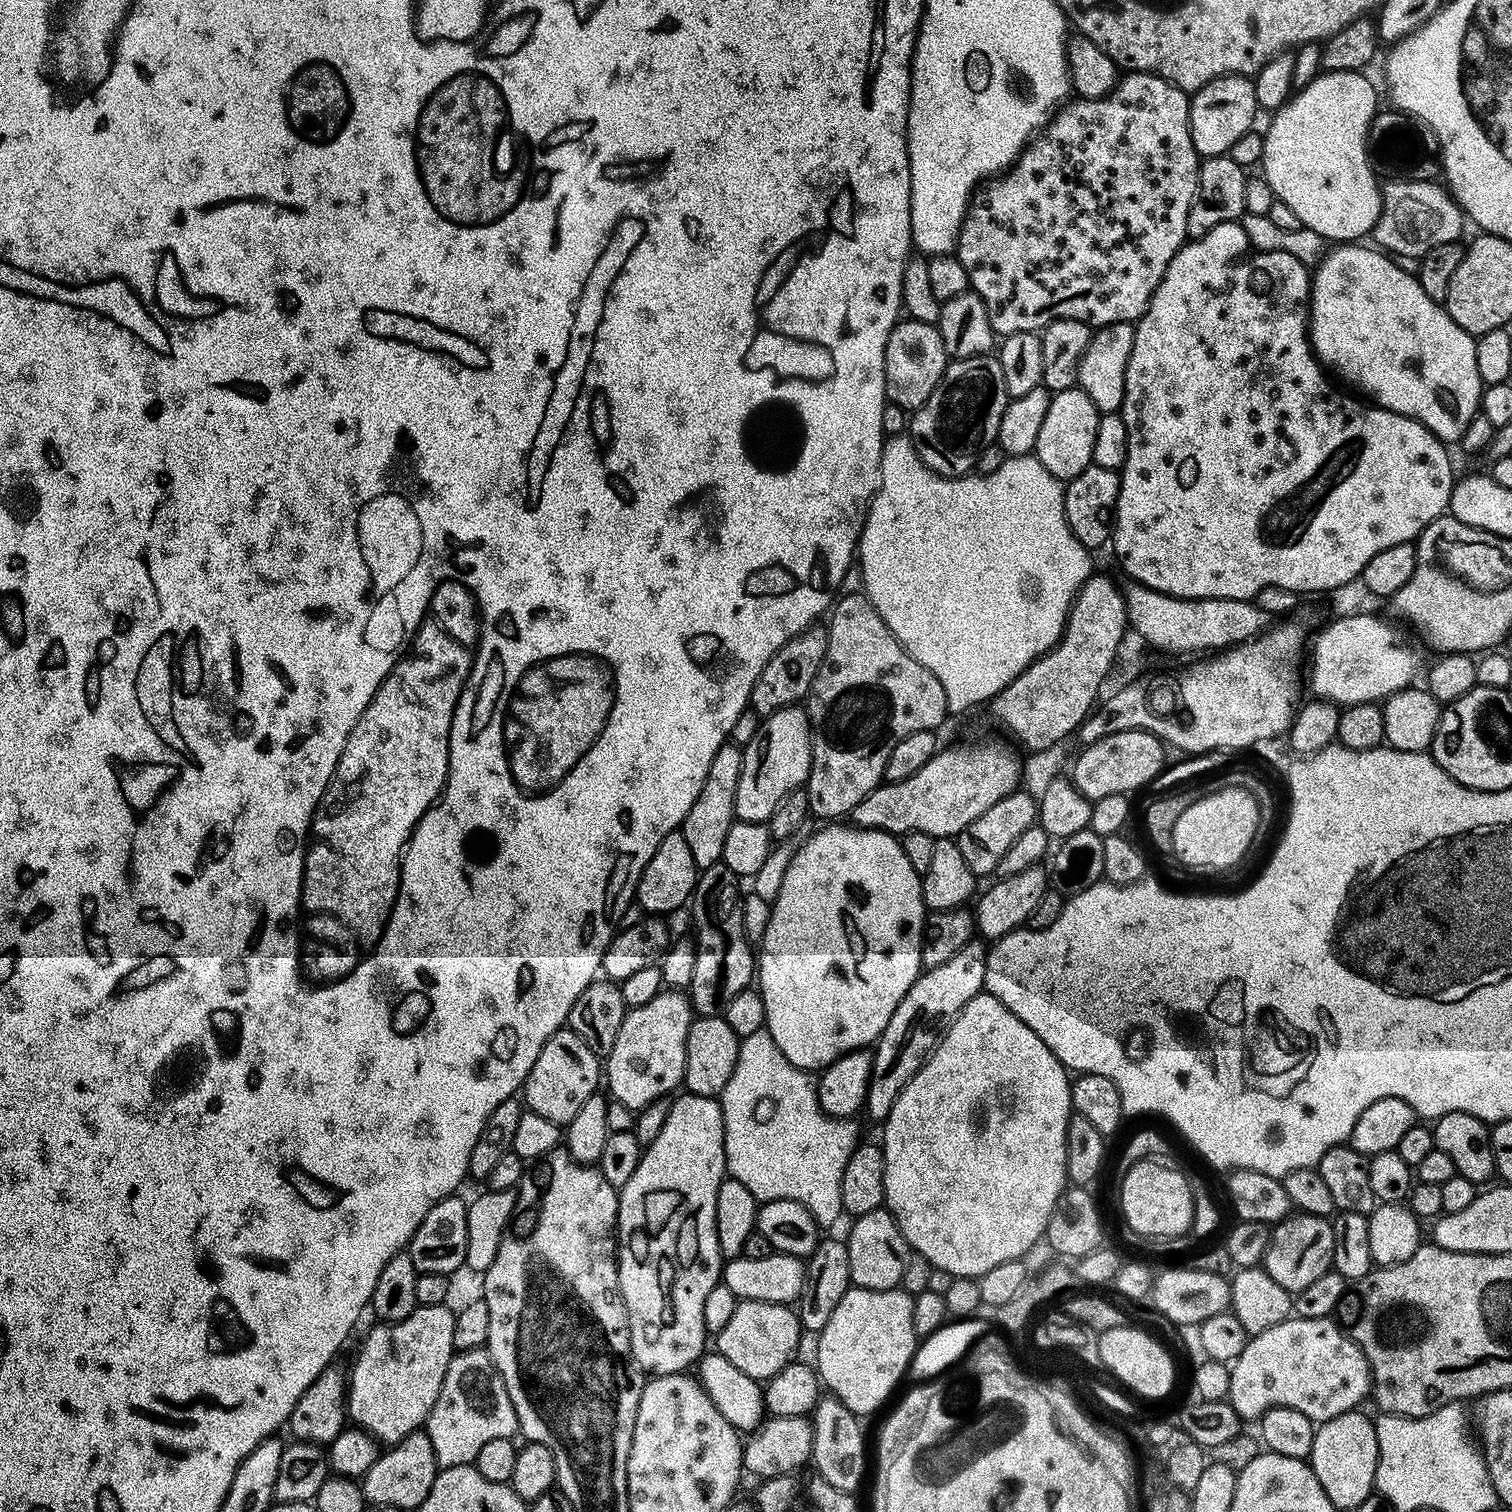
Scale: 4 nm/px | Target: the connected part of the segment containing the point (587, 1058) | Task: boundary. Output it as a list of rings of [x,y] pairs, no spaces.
[[[565,1026],[548,1039],[546,1046],[542,1046],[542,1054],[538,1054],[538,1062],[530,1066],[530,1074],[524,1079],[522,1100],[527,1111],[542,1114],[542,1118],[550,1118],[550,1122],[566,1126],[574,1114],[582,1110],[586,1098],[597,1095],[599,1084],[601,1087],[601,1057],[594,1055],[590,1046]]]

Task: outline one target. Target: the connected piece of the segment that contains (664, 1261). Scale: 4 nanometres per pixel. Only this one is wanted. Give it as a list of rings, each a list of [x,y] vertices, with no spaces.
[[[691,1094],[677,1095],[671,1101],[666,1122],[662,1125],[662,1130],[658,1138],[649,1148],[643,1149],[638,1170],[630,1174],[630,1182],[626,1182],[624,1188],[619,1189],[618,1195],[620,1205],[618,1206],[618,1218],[616,1226],[618,1229],[618,1282],[620,1283],[620,1293],[626,1302],[628,1311],[628,1325],[630,1326],[630,1346],[632,1347],[631,1359],[640,1365],[645,1373],[665,1376],[675,1372],[684,1372],[697,1363],[705,1355],[704,1339],[706,1333],[704,1330],[704,1307],[706,1306],[706,1297],[710,1290],[721,1283],[722,1257],[720,1247],[718,1246],[718,1234],[716,1233],[716,1199],[718,1198],[718,1186],[726,1178],[726,1169],[724,1167],[724,1119],[720,1109],[719,1099],[710,1096],[693,1096]]]

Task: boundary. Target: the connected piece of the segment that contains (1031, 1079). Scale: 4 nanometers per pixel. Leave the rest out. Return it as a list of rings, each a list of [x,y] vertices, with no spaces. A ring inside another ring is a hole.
[[[979,992],[947,1025],[948,1033],[939,1037],[938,1043],[932,1049],[927,1060],[920,1065],[914,1078],[900,1091],[894,1106],[890,1110],[887,1120],[883,1121],[884,1140],[884,1202],[889,1212],[892,1213],[900,1232],[904,1236],[909,1249],[922,1254],[933,1268],[949,1271],[955,1277],[971,1276],[979,1278],[986,1274],[998,1262],[1019,1260],[1036,1244],[1036,1239],[1045,1235],[1048,1219],[1054,1206],[1060,1201],[1060,1193],[1066,1187],[1068,1171],[1066,1170],[1066,1130],[1068,1119],[1072,1111],[1072,1085],[1070,1083],[1069,1069],[1057,1058],[1022,1022],[1022,1018],[1015,1016],[998,998],[988,992]]]

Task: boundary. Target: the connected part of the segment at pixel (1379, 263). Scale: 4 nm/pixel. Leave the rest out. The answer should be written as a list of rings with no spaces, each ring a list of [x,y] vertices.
[[[1344,242],[1327,253],[1318,264],[1315,265],[1314,275],[1310,280],[1310,319],[1308,322],[1308,335],[1312,342],[1312,351],[1315,352],[1317,361],[1329,369],[1337,368],[1350,383],[1360,383],[1370,395],[1375,403],[1387,410],[1387,412],[1397,412],[1406,418],[1414,418],[1426,426],[1426,430],[1433,432],[1439,440],[1445,442],[1460,442],[1466,434],[1467,427],[1478,415],[1480,411],[1480,394],[1482,385],[1478,374],[1478,362],[1475,361],[1474,350],[1476,349],[1476,337],[1462,330],[1454,318],[1450,318],[1447,307],[1444,304],[1434,302],[1426,290],[1422,290],[1419,279],[1411,276],[1403,270],[1398,270],[1393,257],[1377,250],[1375,247],[1363,248],[1360,242]]]

